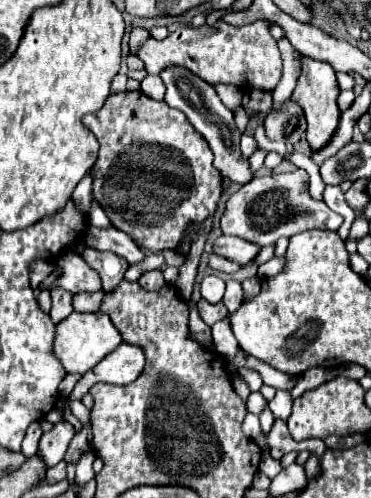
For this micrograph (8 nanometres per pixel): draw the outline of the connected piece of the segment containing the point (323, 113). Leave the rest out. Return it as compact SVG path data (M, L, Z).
M301 54L301 72L297 78L297 86L291 94L291 100L297 102L301 106L301 110L305 112L305 118L309 124L307 126L307 140L313 150L323 148L331 140L331 136L339 124L341 112L337 108L337 96L339 96L339 86L335 80L335 70L325 62L317 62L317 60L305 58Z

